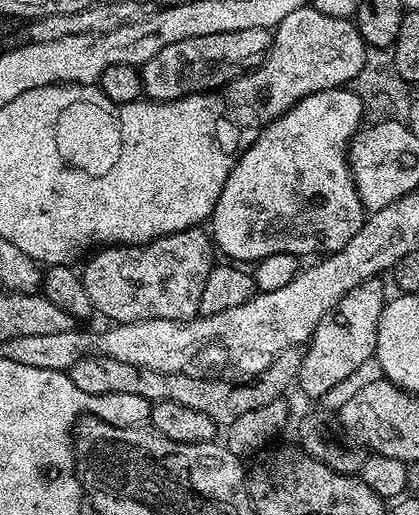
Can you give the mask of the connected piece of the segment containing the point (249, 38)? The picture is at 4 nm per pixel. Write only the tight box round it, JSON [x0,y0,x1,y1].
[140,27,272,101]

